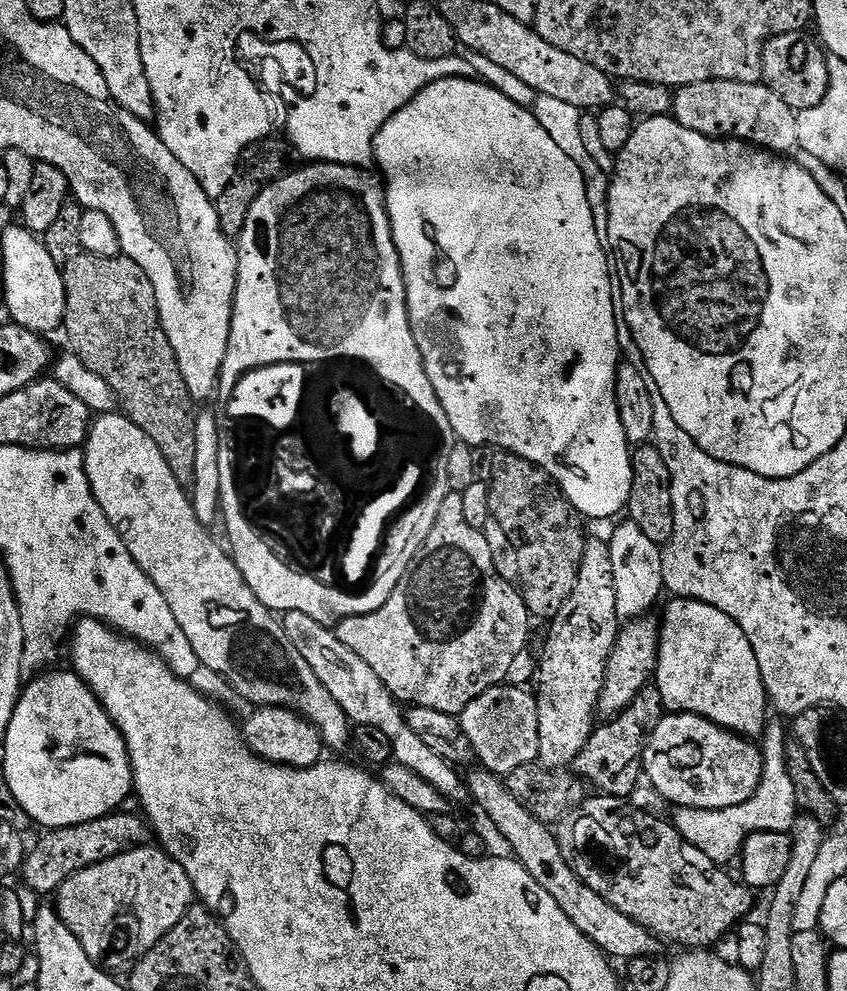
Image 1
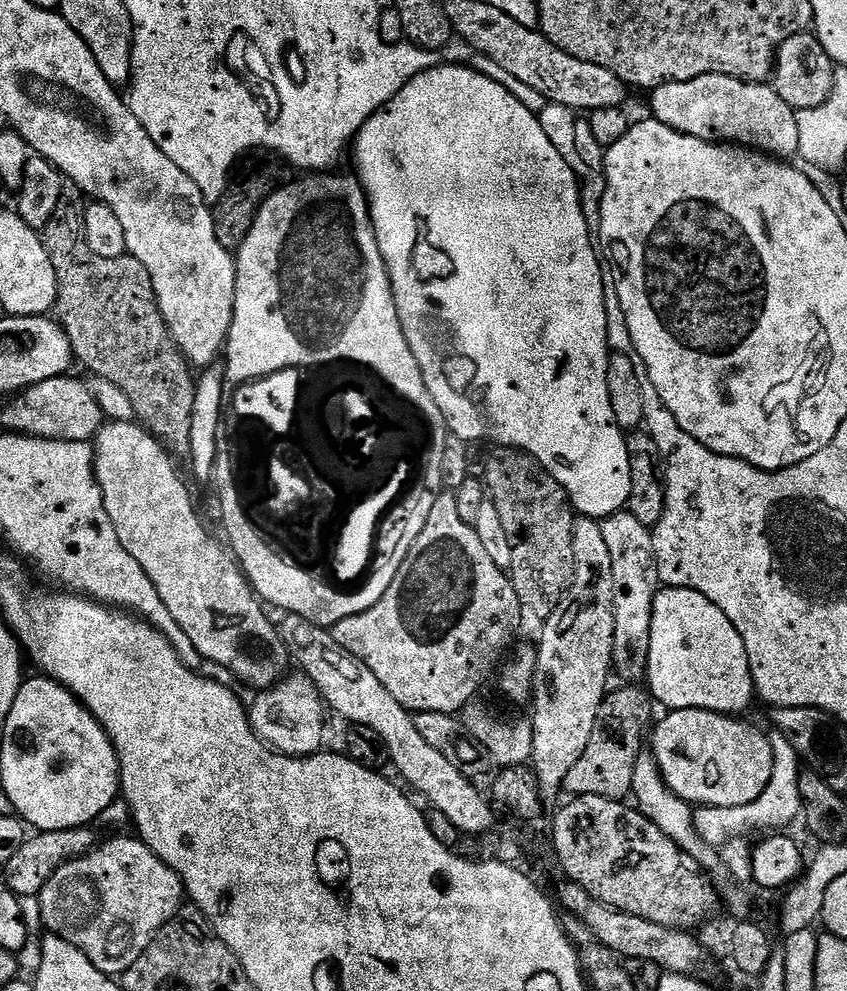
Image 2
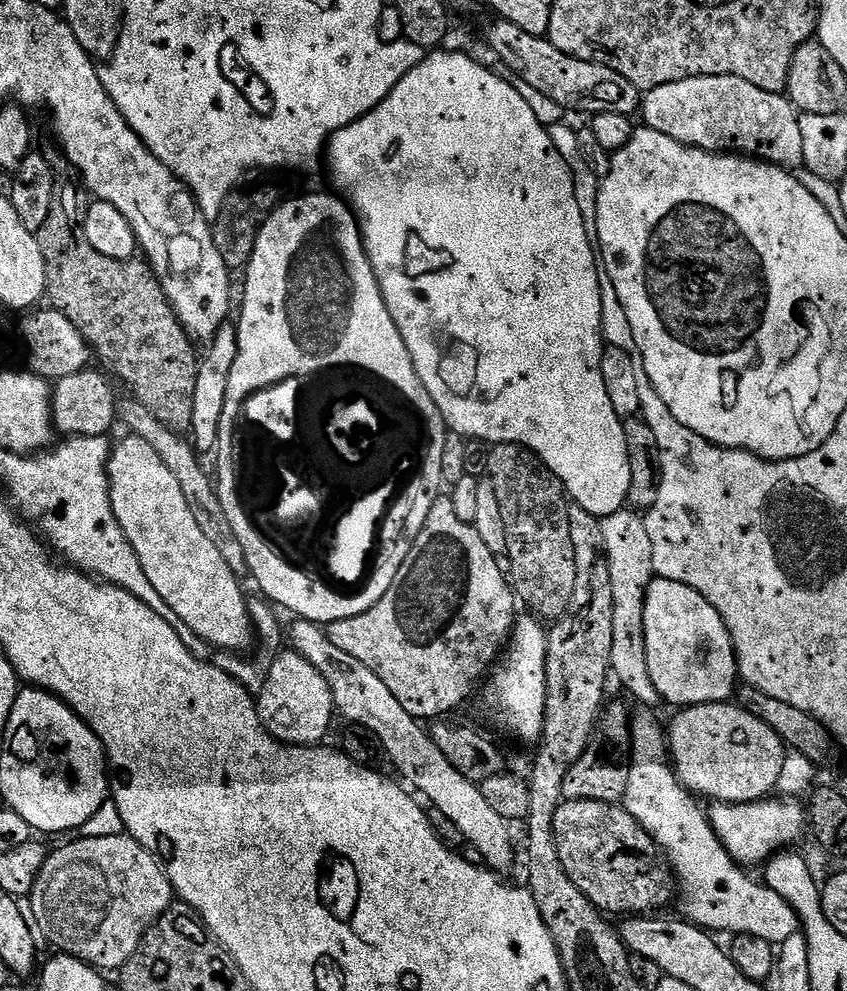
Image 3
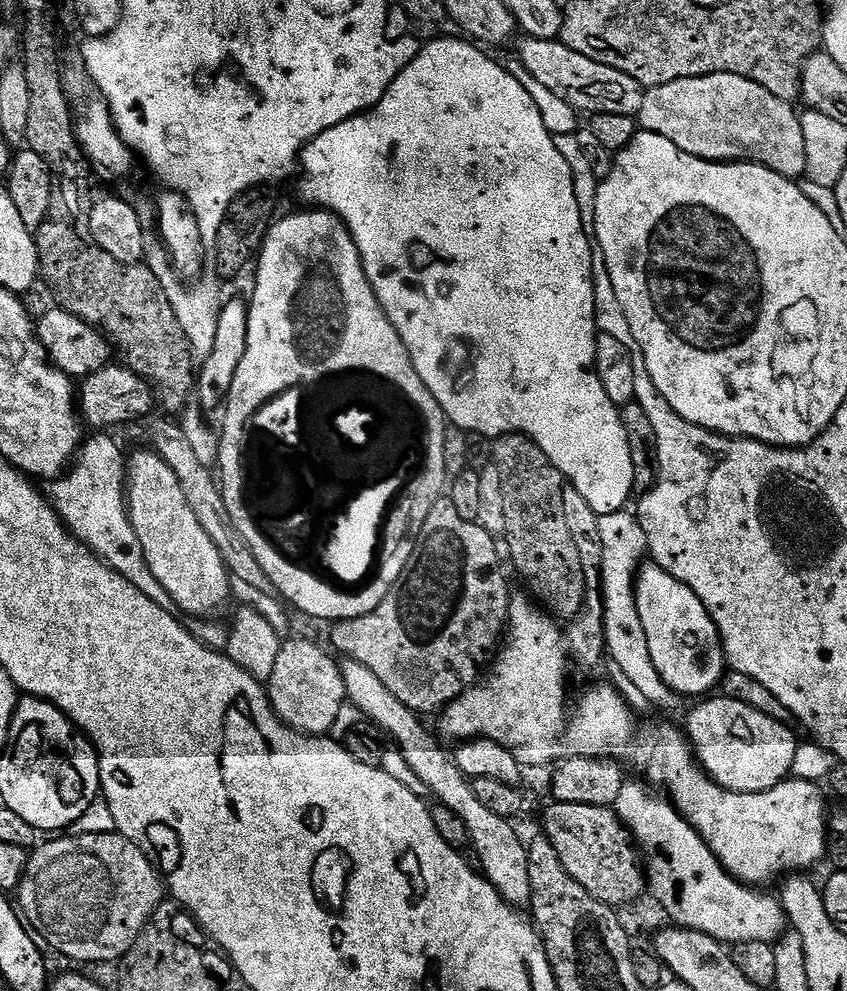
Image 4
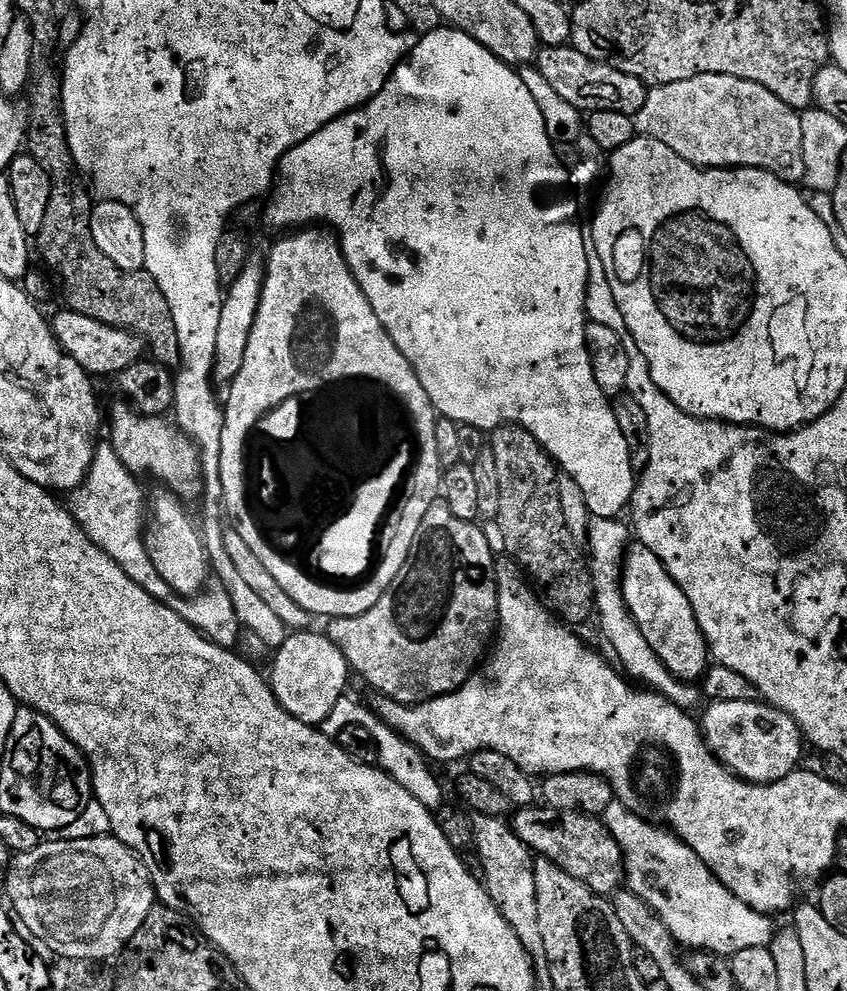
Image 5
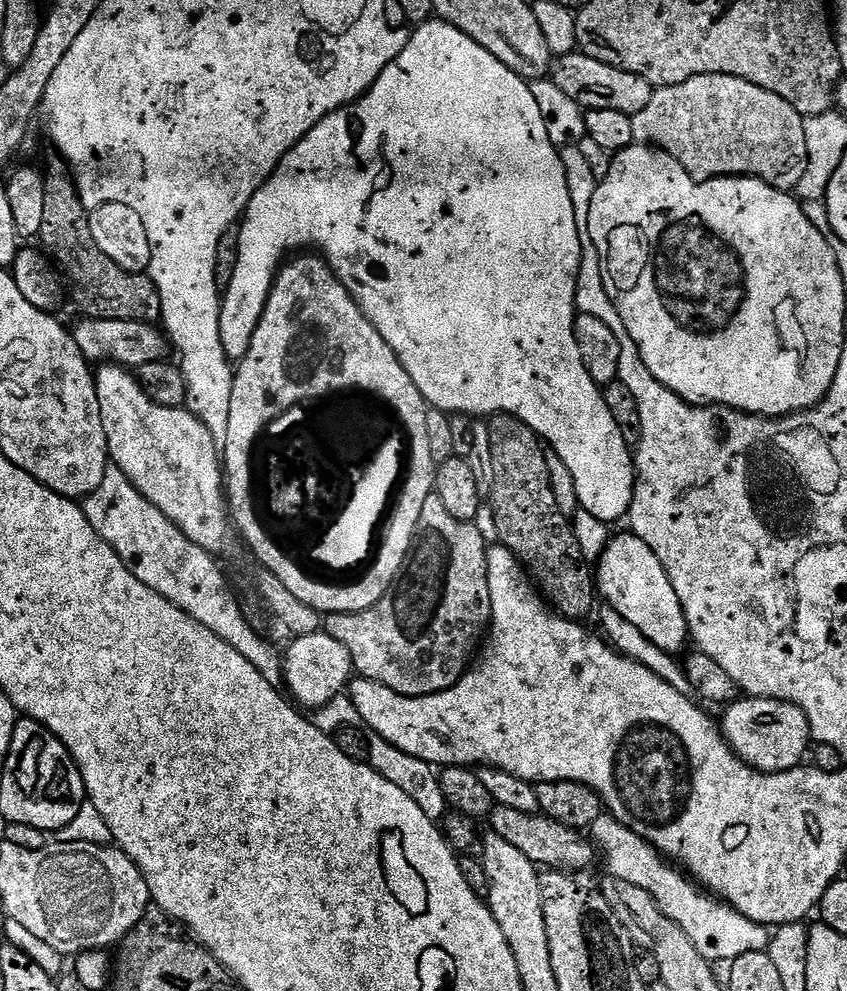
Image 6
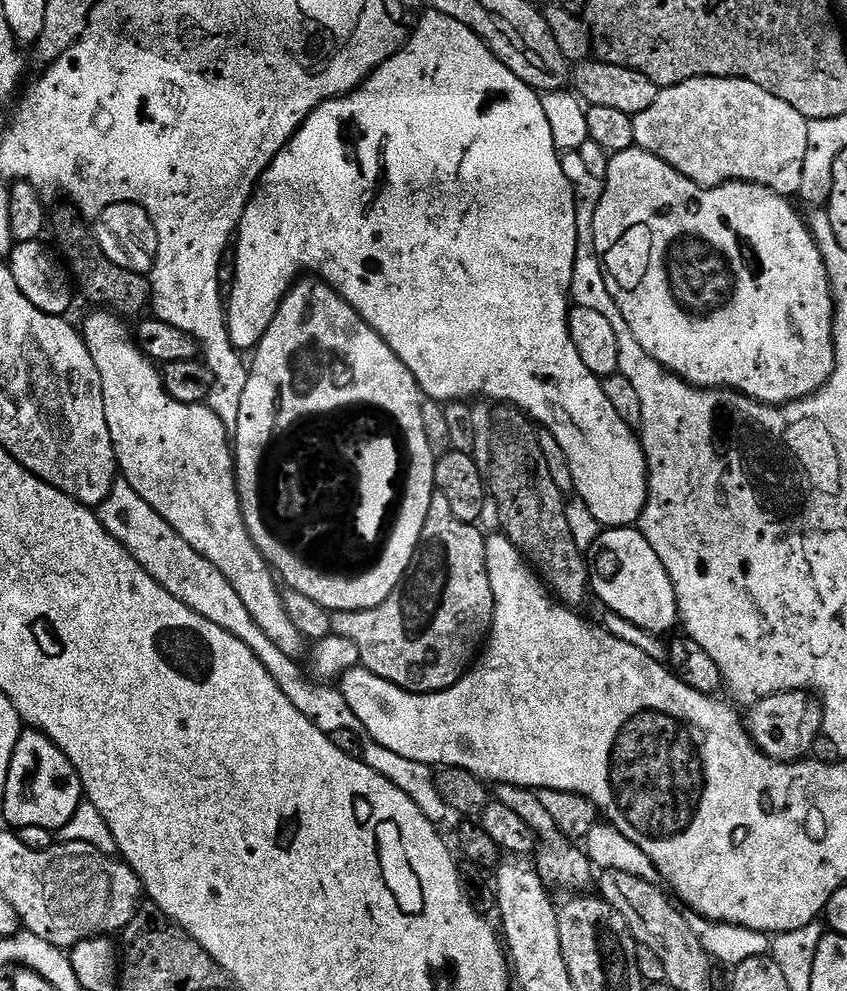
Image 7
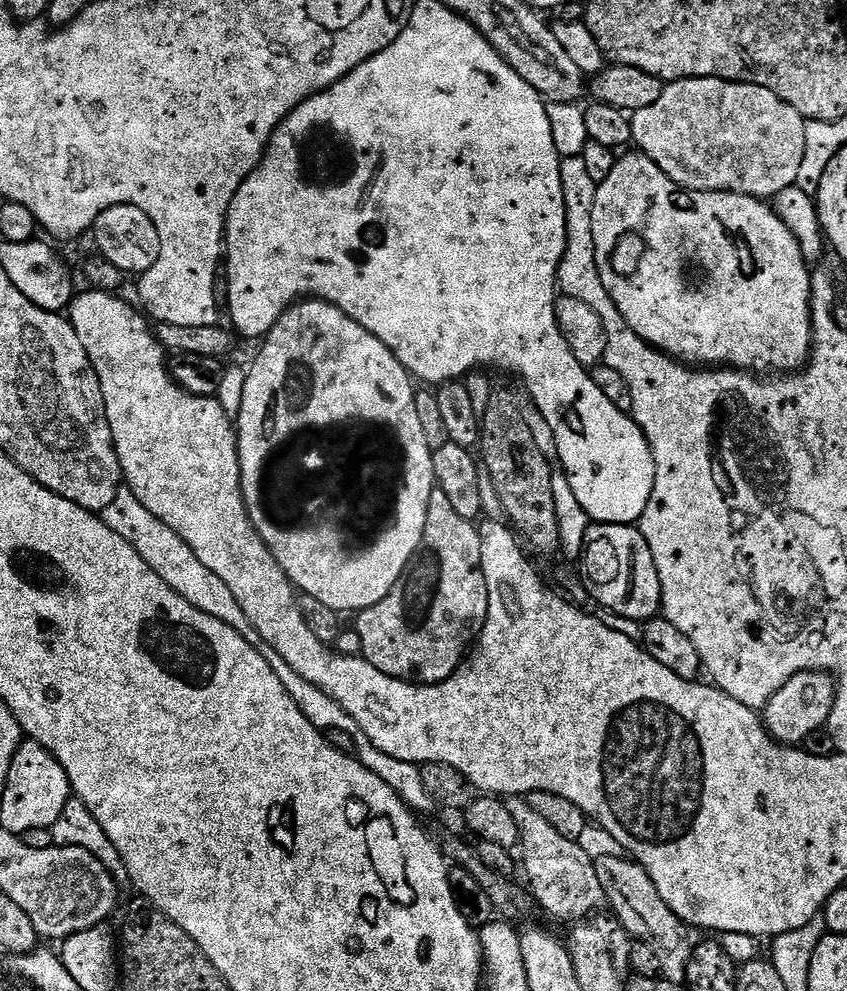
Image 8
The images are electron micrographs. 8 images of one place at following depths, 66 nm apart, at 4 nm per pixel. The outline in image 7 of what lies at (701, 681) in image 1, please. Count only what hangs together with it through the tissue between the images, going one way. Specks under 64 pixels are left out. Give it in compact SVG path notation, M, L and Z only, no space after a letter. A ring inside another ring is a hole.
M605 527L601 531L590 549L590 592L593 597L597 596L604 603L603 607L607 611L626 618L626 622L634 622L634 626L651 632L653 636L663 637L664 632L671 633L673 631L671 628L677 627L680 611L676 605L676 595L674 586L670 582L670 574L666 574L666 566L662 566L662 558L654 554L654 546L646 542L639 527Z

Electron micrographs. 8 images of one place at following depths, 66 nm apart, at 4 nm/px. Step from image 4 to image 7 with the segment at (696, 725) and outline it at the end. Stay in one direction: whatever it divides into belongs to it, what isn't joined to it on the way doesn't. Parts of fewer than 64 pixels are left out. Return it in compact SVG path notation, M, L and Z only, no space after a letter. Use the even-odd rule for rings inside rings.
M807 690L779 692L751 705L746 712L746 727L754 743L772 760L791 762L803 760L811 750L816 736L826 724L826 712L819 699Z

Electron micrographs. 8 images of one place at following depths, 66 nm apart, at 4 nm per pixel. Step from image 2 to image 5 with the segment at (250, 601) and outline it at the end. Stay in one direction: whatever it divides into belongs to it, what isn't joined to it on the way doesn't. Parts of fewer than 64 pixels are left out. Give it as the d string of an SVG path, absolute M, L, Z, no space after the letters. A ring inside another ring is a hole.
M160 490L153 500L151 497L150 512L156 517L153 520L151 517L151 527L147 529L144 541L158 574L179 596L191 598L205 591L204 579L210 576L210 567L204 538L197 525L192 525L187 510L180 504L183 503L167 490Z

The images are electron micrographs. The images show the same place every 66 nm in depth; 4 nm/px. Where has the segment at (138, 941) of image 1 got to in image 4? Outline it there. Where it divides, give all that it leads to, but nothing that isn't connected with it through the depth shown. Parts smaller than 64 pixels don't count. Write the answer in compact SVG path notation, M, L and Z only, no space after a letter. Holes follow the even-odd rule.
M117 831L110 834L82 834L81 836L64 834L59 838L49 840L52 841L49 844L41 843L28 857L28 870L25 872L24 880L18 889L18 908L23 919L30 925L31 931L49 949L52 947L54 951L61 952L62 955L69 956L72 960L81 960L84 964L104 964L107 960L113 960L113 962L123 960L124 956L134 946L134 942L139 938L140 932L148 925L148 919L154 915L156 907L165 899L166 888L162 883L160 873L146 858L146 854L142 854L142 850L138 850L138 846L134 846L134 842L130 842Z

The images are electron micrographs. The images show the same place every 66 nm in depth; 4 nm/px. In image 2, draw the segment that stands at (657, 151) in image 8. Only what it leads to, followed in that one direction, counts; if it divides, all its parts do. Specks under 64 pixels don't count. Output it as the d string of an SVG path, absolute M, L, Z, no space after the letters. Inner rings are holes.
M710 74L699 76L690 82L663 84L661 88L651 89L650 96L652 96L651 115L658 122L670 126L670 130L678 130L682 134L705 140L711 144L731 144L742 148L751 148L773 158L792 158L799 153L797 109L782 102L782 98L775 88L767 83L751 84L738 78Z

